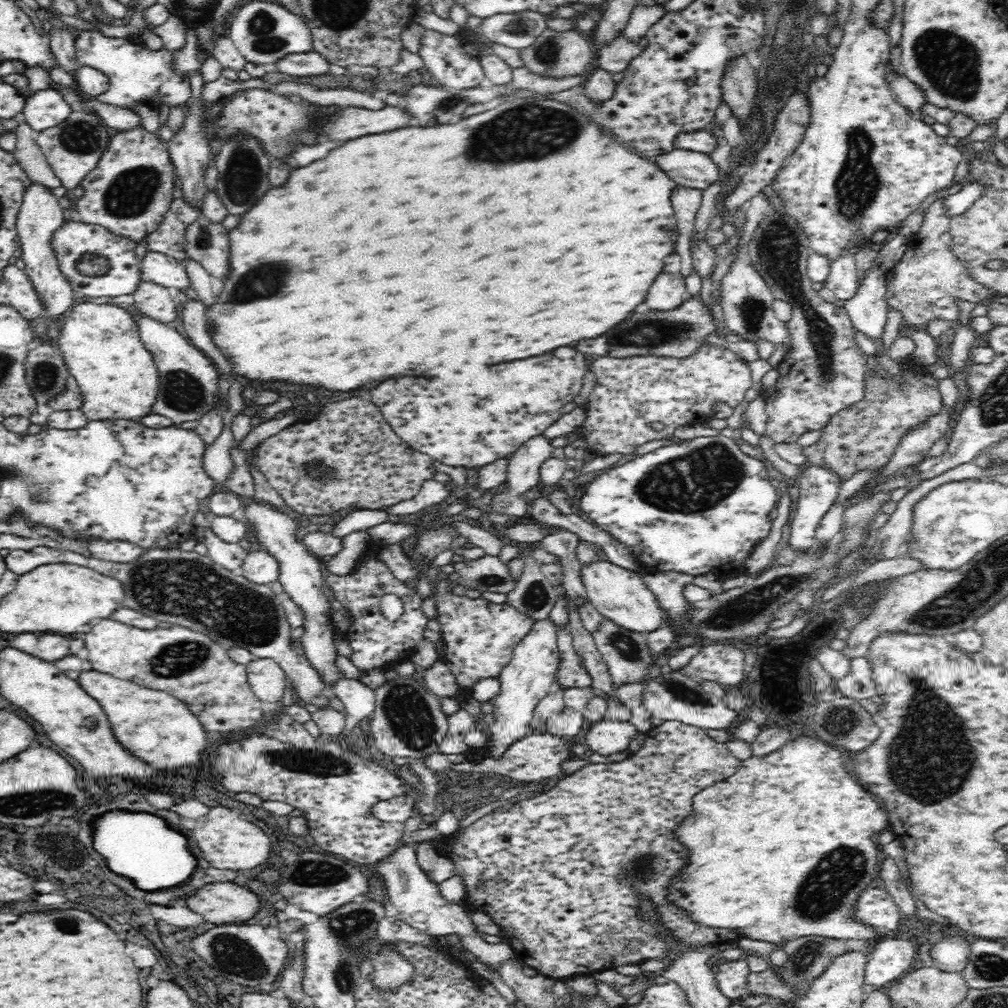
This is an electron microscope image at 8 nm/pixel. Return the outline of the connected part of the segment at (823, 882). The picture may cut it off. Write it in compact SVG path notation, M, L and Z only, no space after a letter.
M802 736L802 738L796 738L796 740L786 743L783 748L770 756L764 756L764 758L752 756L748 760L742 761L740 769L732 777L694 794L690 815L672 830L674 841L678 841L688 848L688 864L684 866L684 876L682 878L676 876L676 880L670 884L668 900L672 904L680 906L682 910L686 910L688 917L698 925L711 929L734 931L734 933L738 933L738 938L746 937L774 943L777 947L780 947L784 940L789 941L805 936L845 941L849 938L852 940L874 938L878 934L878 928L860 922L855 918L853 912L860 894L870 887L874 876L879 874L881 850L878 845L874 844L872 838L874 838L874 832L886 829L888 822L886 822L886 812L880 808L880 804L876 804L876 800L872 800L870 794L850 778L850 774L844 768L846 760L848 760L847 753L843 750L816 740L816 738Z

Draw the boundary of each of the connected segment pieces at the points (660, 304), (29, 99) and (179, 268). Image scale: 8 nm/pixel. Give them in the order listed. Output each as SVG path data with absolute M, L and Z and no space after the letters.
M662 272L652 288L648 290L646 296L646 304L652 310L675 310L684 300L688 299L691 294L685 284L685 277L681 272L675 274L670 272Z
M48 87L25 96L22 113L24 122L37 132L58 126L73 110L58 91Z
M147 250L140 259L142 281L154 282L172 291L182 291L191 286L188 274L178 259L162 252Z

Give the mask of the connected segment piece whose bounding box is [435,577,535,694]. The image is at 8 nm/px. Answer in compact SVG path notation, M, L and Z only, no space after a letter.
M444 577L437 585L437 615L441 626L441 637L445 642L443 661L454 673L455 681L460 685L460 694L469 693L470 686L478 678L496 678L502 668L510 662L514 647L533 627L534 619L507 602L501 605L482 599L464 597L458 590L448 592L448 581Z

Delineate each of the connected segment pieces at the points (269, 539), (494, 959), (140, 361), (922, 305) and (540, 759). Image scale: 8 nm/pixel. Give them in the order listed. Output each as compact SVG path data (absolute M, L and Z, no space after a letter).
M256 499L245 501L240 516L242 519L248 520L250 524L254 524L258 542L279 562L280 584L290 598L304 611L305 635L301 641L310 664L318 670L327 685L336 682L338 678L343 678L334 665L334 660L339 654L334 647L334 639L339 636L339 633L330 623L331 619L328 619L328 612L332 613L330 608L332 597L322 577L319 558L312 554L303 543L300 544L296 540L298 525L291 517L278 511L278 508L273 508L269 504L260 504Z
M413 839L410 842L399 841L394 852L390 852L386 858L382 856L371 867L375 874L382 878L383 885L388 889L389 901L398 910L396 917L424 932L424 934L432 936L432 938L447 934L459 934L462 938L463 948L470 950L480 962L492 966L494 970L497 970L504 960L516 958L514 949L506 938L498 943L484 941L472 925L472 919L468 917L468 912L464 911L460 905L444 898L439 890L440 883L433 882L418 864L416 858L417 845L418 842L413 841Z
M83 302L73 306L69 317L65 318L63 330L58 338L58 344L60 344L60 350L64 354L65 363L69 368L72 376L76 379L79 384L79 388L82 389L82 395L84 395L84 404L81 409L85 412L85 415L90 421L115 421L116 419L126 420L137 420L142 416L146 416L150 413L150 408L155 406L155 400L159 392L159 374L155 360L153 359L152 353L144 346L142 339L140 339L140 331L138 331L138 322L134 320L132 314L120 305L116 304L102 304L98 305L91 302Z
M942 199L932 202L924 215L918 232L906 237L907 249L900 263L893 270L894 278L888 279L887 302L892 309L900 311L904 329L922 329L931 320L957 320L959 309L956 300L986 303L993 296L979 282L965 272L962 262L952 255L951 218L946 215Z
M531 732L522 738L522 741L510 746L510 750L506 750L506 756L502 756L500 760L494 760L490 757L479 761L467 761L464 764L454 766L454 772L457 773L496 773L510 781L518 781L521 785L545 783L554 777L563 779L565 773L562 772L560 766L562 762L573 757L569 740L560 735L551 735L550 733L536 734Z

